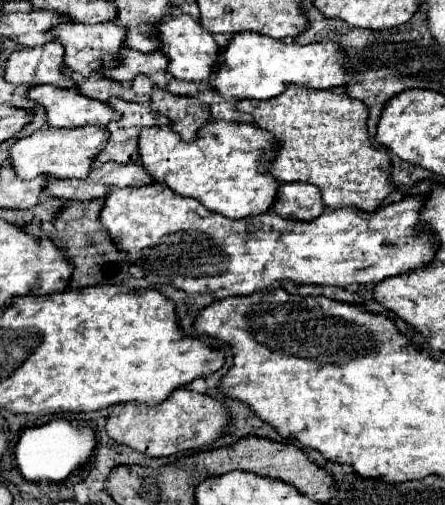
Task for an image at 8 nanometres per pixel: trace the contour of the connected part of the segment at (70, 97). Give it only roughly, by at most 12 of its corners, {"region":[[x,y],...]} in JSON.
{"region":[[33,86],[57,128],[107,126],[121,114],[79,90]]}

